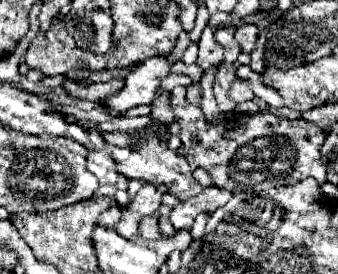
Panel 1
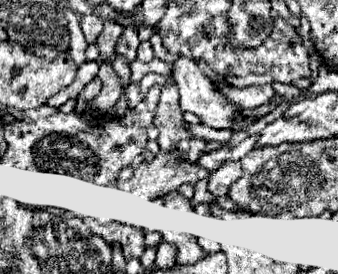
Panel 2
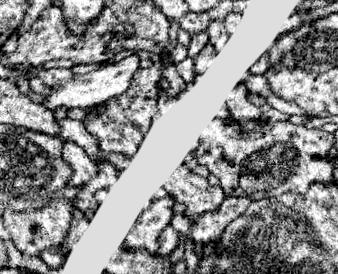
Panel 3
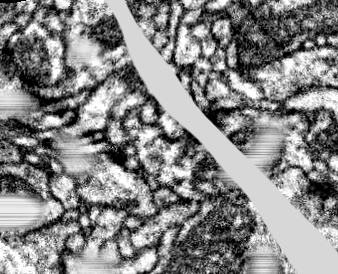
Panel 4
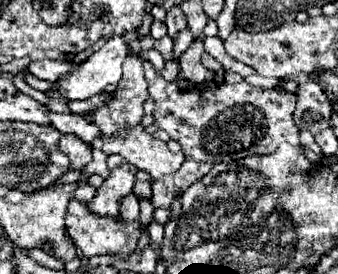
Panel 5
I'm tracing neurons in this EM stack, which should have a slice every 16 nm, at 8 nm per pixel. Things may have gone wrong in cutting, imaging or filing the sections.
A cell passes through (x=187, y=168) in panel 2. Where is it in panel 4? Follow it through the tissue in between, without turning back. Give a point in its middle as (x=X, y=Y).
(x=108, y=183)

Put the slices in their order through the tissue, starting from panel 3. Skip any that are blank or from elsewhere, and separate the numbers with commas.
3, 5, 2, 1, 4

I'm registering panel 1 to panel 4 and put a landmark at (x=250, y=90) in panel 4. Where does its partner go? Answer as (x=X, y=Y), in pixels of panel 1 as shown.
(x=273, y=96)

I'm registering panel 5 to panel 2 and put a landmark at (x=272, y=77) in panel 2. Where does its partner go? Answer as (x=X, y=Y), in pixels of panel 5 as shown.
(x=30, y=53)

